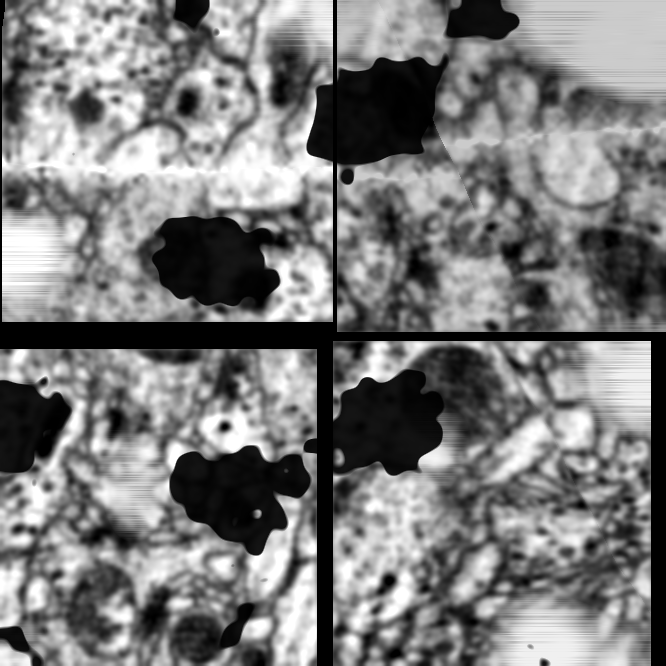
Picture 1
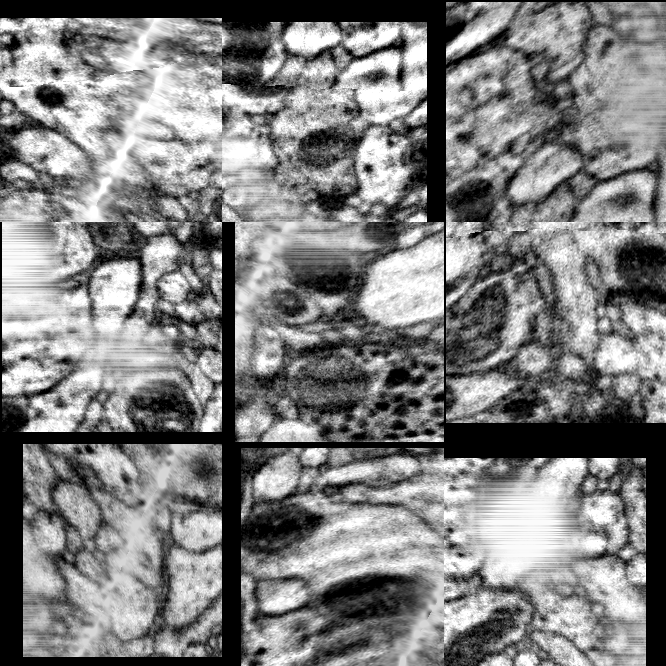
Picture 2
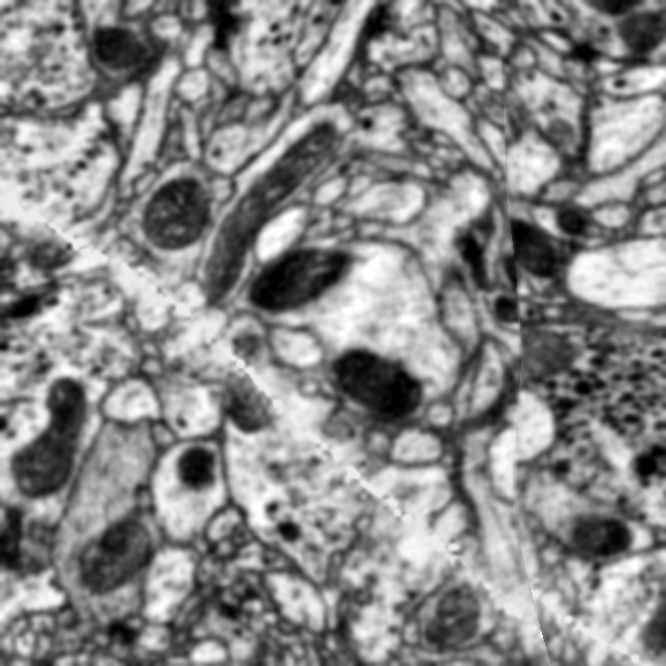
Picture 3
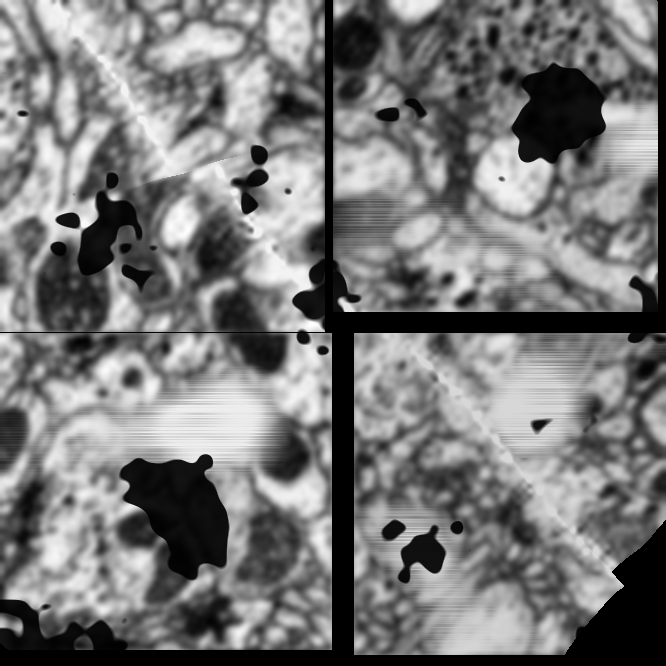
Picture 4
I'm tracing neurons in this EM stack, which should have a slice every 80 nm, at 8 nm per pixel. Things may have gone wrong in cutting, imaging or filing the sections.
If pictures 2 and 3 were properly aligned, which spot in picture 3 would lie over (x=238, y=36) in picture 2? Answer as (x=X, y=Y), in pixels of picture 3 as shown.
(x=56, y=413)

